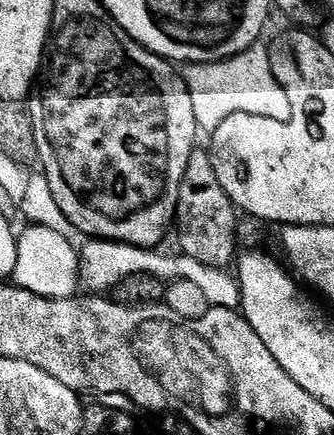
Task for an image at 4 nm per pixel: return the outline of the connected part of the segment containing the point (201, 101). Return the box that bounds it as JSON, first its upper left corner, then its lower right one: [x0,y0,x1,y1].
[182,44,292,131]

